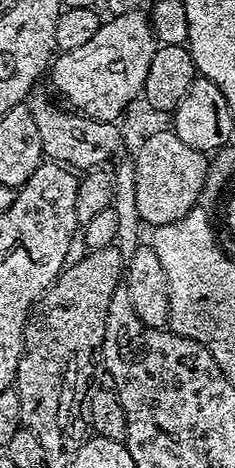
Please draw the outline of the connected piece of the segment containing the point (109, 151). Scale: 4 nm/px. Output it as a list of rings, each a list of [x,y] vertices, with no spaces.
[[[33,89],[26,99],[26,105],[36,121],[45,159],[61,162],[63,166],[76,172],[87,172],[108,164],[106,162],[115,154],[125,153],[124,140],[116,122],[103,122],[87,118],[84,114],[77,114],[75,110],[61,105],[47,89],[46,91],[40,89]]]

